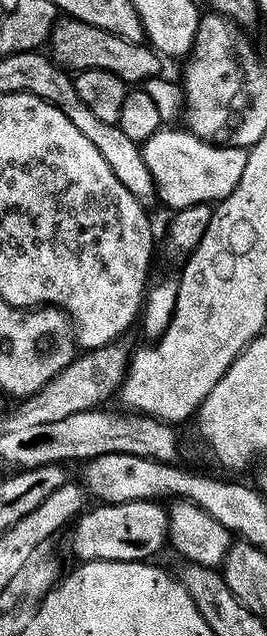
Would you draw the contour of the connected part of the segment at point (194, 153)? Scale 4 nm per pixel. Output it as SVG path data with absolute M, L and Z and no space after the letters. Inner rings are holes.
M177 126L162 127L160 132L140 145L142 158L154 180L156 199L162 200L169 210L196 204L212 205L225 200L227 194L239 186L239 178L243 178L248 151L244 148L229 148L226 144L208 144L193 132L173 127Z

